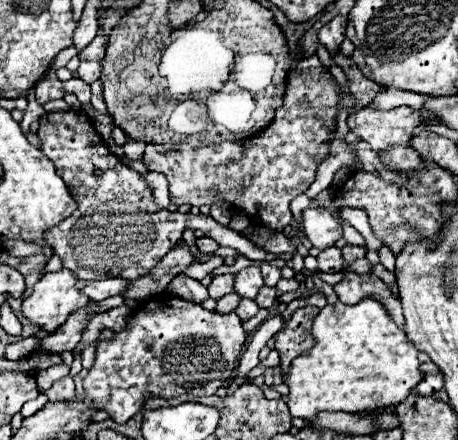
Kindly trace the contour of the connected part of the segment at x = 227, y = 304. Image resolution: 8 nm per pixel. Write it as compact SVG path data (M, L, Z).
M226 294L226 296L222 296L216 302L216 312L218 314L230 314L230 312L234 312L234 308L238 306L238 300L240 300L238 294Z

